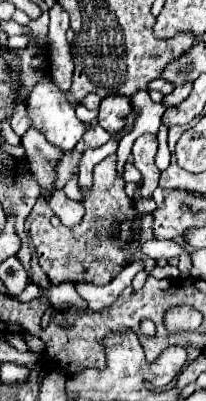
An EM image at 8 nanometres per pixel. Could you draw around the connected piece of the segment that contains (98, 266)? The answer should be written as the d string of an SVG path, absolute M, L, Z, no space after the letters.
M111 154L105 160L101 160L93 170L93 188L85 196L85 218L73 226L73 228L53 228L51 222L45 216L37 216L29 226L29 236L35 246L39 264L45 274L49 274L53 286L61 284L63 280L85 280L91 284L109 284L127 264L127 256L121 248L127 248L131 242L135 242L133 226L141 224L143 232L137 238L137 258L145 262L145 272L155 268L155 260L141 254L139 244L153 238L151 226L153 216L147 214L143 220L137 220L135 202L127 198L125 194L125 180L115 178L115 164L117 156Z

